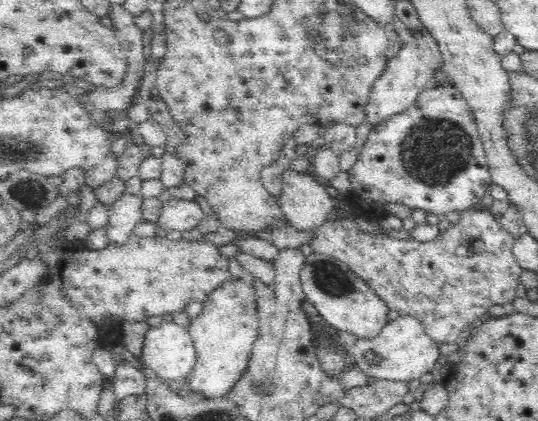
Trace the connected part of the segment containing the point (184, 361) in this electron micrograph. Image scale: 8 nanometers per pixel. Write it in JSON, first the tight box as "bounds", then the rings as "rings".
{"bounds":[140,322,196,383],"rings":[[[174,322],[152,326],[140,359],[159,379],[182,383],[194,369],[196,350],[189,330]]]}

